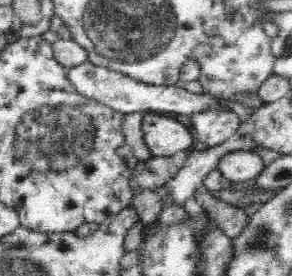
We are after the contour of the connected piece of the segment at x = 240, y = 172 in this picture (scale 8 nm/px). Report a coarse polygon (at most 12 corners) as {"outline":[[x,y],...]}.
{"outline":[[250,150],[224,155],[216,169],[226,179],[256,179],[268,157]]}

